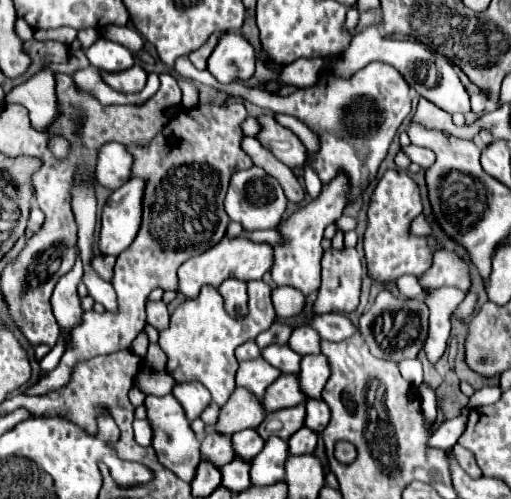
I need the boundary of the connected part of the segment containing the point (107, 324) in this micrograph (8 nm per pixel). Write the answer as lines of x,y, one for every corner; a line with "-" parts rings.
228,101
222,105
196,105
194,109
182,109
178,115
174,115
168,125
154,135
154,139
148,143
148,147
130,147
126,145
128,153
132,153
132,175
130,177
144,177
146,179
146,191
142,197
142,223
138,229
138,235
134,243
116,259
114,265
114,277
112,287
118,295
118,311
110,313
84,313
84,321
80,327
72,331
72,347
62,355
60,365
50,371
44,379
40,379
36,385
32,385
26,395
44,395
52,389
58,389
68,383
70,371
78,359
90,359
96,355
108,355
114,351
120,351
124,347
130,347
136,335
144,327
144,303
154,287
162,289
176,289
176,269
188,261
194,255
200,255
214,247
226,233
228,227
228,215
224,213
222,201
228,189
230,175
236,169
250,169
252,161
250,157
240,149
240,123
246,119
246,109
240,101

